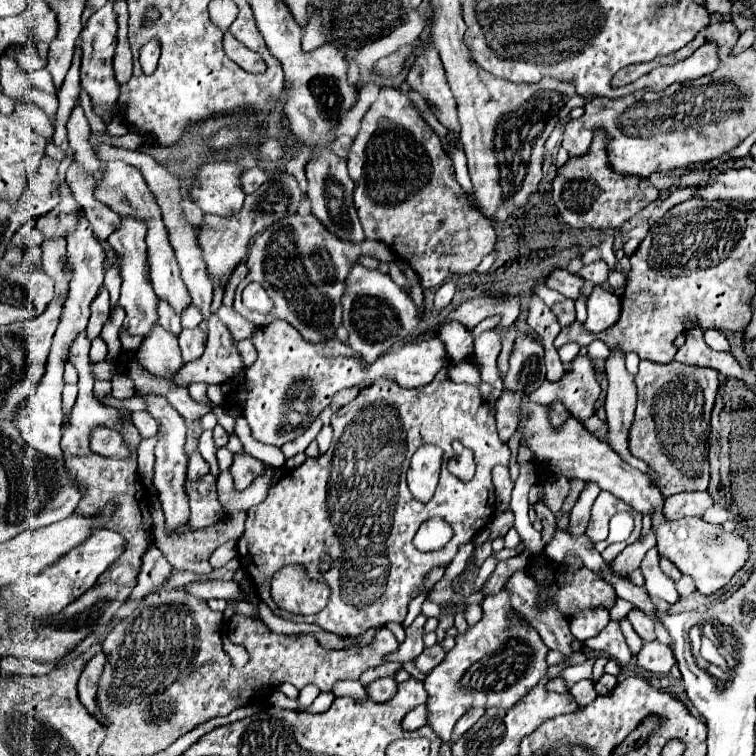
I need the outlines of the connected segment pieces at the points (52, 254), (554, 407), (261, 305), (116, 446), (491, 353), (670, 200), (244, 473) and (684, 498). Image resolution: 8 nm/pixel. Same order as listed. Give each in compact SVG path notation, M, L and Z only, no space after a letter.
M63 238L50 239L41 245L43 270L55 283L54 299L66 297L69 290L62 265L62 257L66 255L66 241Z
M556 400L556 402L552 402L552 404L548 406L548 420L550 420L550 424L552 424L554 430L558 430L560 424L564 424L570 416L572 416L572 414L566 410L566 406L564 406L560 400Z
M252 282L246 286L244 294L244 304L252 310L258 310L258 312L268 312L268 308L272 308L272 300L268 300L268 294L264 292L264 288L260 288L260 284Z
M96 428L92 432L90 446L94 452L108 456L108 458L126 458L128 456L128 448L126 448L122 436L108 428Z
M488 330L474 338L474 358L480 365L481 380L492 386L489 401L495 403L503 390L498 373L497 357L501 351L501 340L495 330Z
M686 187L683 189L674 190L670 196L662 203L661 210L663 213L677 204L680 204L688 199L696 196L696 191L693 188Z
M236 454L234 462L230 466L236 490L248 488L252 484L252 480L264 472L264 468L266 468L266 464L262 464L260 460L252 458L250 454Z
M682 492L664 500L664 516L666 520L678 520L684 516L702 516L714 500L708 492Z

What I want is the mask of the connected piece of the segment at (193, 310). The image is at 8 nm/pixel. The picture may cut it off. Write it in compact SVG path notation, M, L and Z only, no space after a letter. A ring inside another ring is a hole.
M188 306L188 310L182 312L182 326L184 328L198 328L200 322L202 322L202 314L196 306Z

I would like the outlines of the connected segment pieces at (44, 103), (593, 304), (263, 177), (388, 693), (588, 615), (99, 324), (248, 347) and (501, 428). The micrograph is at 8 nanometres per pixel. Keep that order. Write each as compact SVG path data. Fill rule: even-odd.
M30 86L30 98L48 114L50 120L54 120L54 112L58 110L58 98L56 98L56 94L46 94L46 92L40 92L34 86Z
M596 286L592 290L592 294L590 294L590 298L588 298L588 310L590 310L590 314L588 314L588 320L586 320L584 326L594 333L606 330L608 326L612 326L619 319L621 306L620 298L616 294L612 294L612 292ZM606 318L614 318L614 320L608 322Z
M250 168L248 172L244 172L244 192L254 192L260 184L268 182L270 174L262 168Z
M378 678L374 684L368 684L364 688L370 698L374 698L376 702L384 702L396 694L396 680L394 678Z
M586 608L586 610L580 610L572 616L570 628L572 628L574 638L578 638L580 642L586 642L588 638L596 636L608 624L608 620L610 620L608 610L604 610L604 608Z
M100 290L98 298L92 302L92 316L90 316L90 322L88 322L88 340L94 340L96 336L100 336L108 316L110 316L110 304L108 304L108 290Z
M242 340L242 342L238 342L238 348L240 348L240 354L244 358L244 364L252 366L256 362L256 348L254 348L254 344L250 340Z
M510 392L502 394L502 398L496 402L496 422L500 438L508 440L520 422L520 396L512 396Z

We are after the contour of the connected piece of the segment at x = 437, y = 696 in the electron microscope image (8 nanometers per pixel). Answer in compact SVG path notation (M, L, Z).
M506 590L488 596L482 608L484 618L476 626L470 626L464 634L456 636L456 646L446 654L444 662L428 674L424 682L424 688L430 694L428 726L432 726L432 730L436 730L444 742L450 740L454 724L470 708L512 708L516 700L526 696L528 688L532 688L536 680L540 680L540 676L544 676L548 670L546 644L528 622L512 620L516 610L512 608L510 594Z

